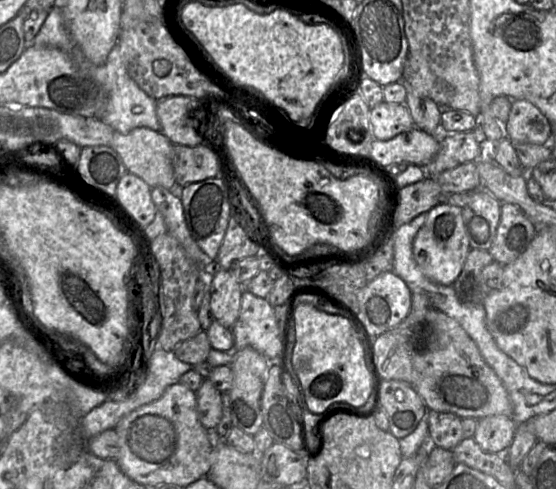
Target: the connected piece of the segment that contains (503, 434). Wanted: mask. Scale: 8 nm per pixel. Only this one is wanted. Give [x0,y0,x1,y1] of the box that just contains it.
[474,415,517,454]

